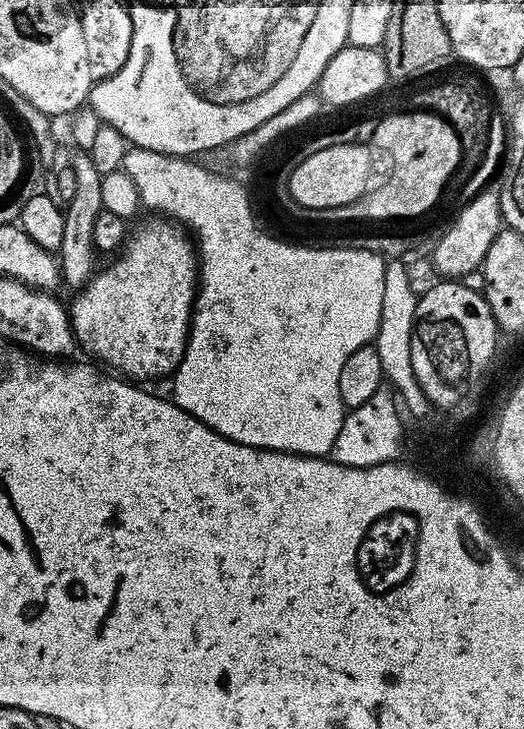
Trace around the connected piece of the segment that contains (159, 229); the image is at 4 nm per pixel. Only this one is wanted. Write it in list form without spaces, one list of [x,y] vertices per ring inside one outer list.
[[[160,214],[149,217],[149,220],[131,229],[115,257],[117,260],[109,268],[101,267],[73,295],[76,297],[70,303],[72,334],[77,345],[85,348],[90,355],[97,356],[92,358],[101,365],[109,364],[104,366],[136,382],[156,380],[159,376],[168,378],[175,373],[188,345],[188,329],[192,323],[198,287],[198,248],[193,237],[171,218]]]

